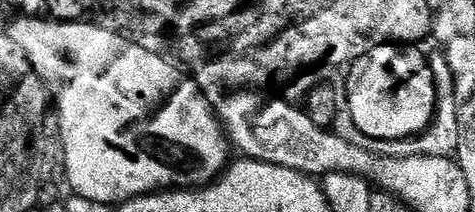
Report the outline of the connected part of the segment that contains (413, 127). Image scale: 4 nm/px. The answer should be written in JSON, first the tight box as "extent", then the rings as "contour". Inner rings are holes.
{"extent":[347,43,436,139],"contour":[[[387,43],[350,65],[347,90],[353,122],[369,138],[404,139],[430,126],[436,110],[434,76],[428,57],[418,50],[415,46]]]}

